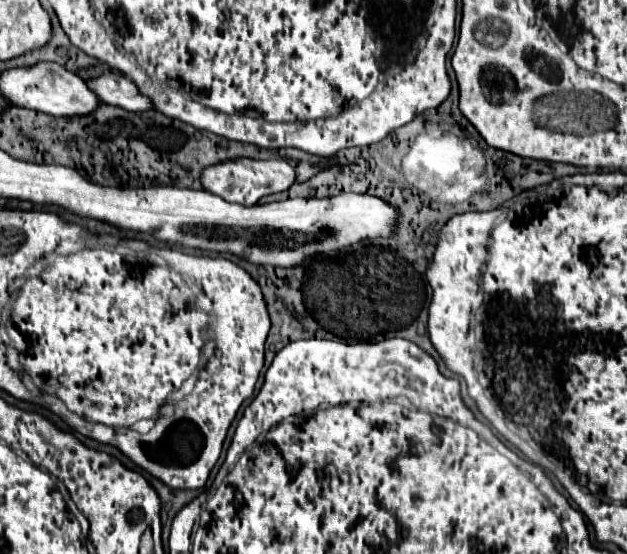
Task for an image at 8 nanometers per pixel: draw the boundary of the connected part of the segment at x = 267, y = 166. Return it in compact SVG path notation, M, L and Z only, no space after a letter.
M236 158L222 164L214 164L202 170L202 186L204 190L218 194L226 202L254 206L262 196L276 194L288 190L296 180L294 168L286 160L252 160L252 158Z

